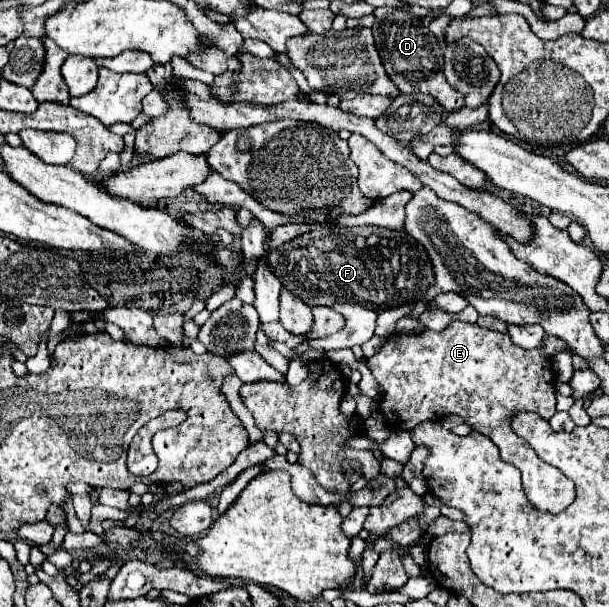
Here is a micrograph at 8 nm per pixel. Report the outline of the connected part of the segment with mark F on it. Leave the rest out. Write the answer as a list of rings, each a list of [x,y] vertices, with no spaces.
[[[322,227],[312,229],[308,233],[302,233],[290,241],[286,241],[282,247],[276,247],[274,251],[266,251],[258,263],[264,263],[270,267],[270,271],[280,279],[282,287],[286,287],[294,297],[302,299],[310,307],[334,307],[334,303],[356,303],[362,307],[368,307],[376,313],[382,313],[390,307],[400,307],[406,301],[412,303],[422,293],[434,285],[434,267],[432,261],[416,239],[412,239],[404,231],[394,231],[386,227]]]

